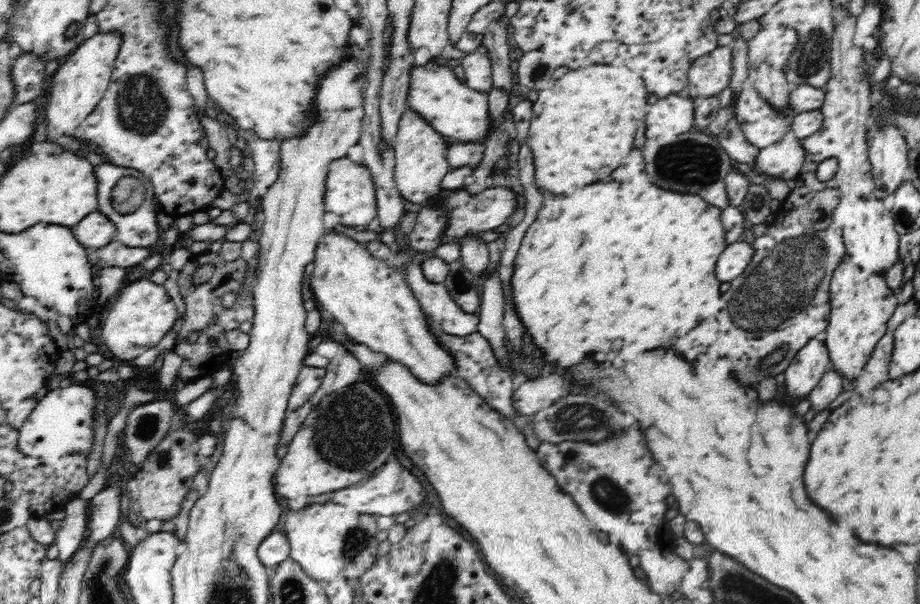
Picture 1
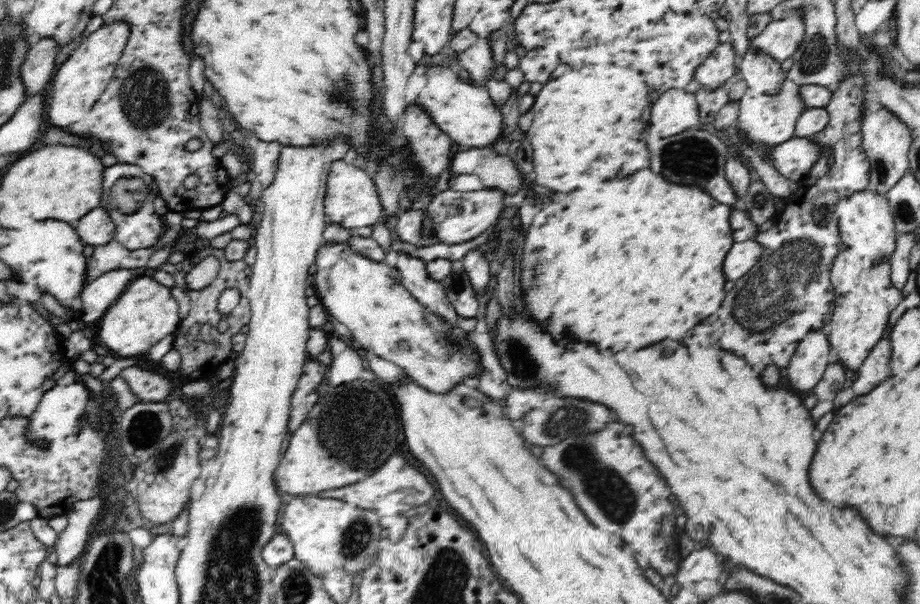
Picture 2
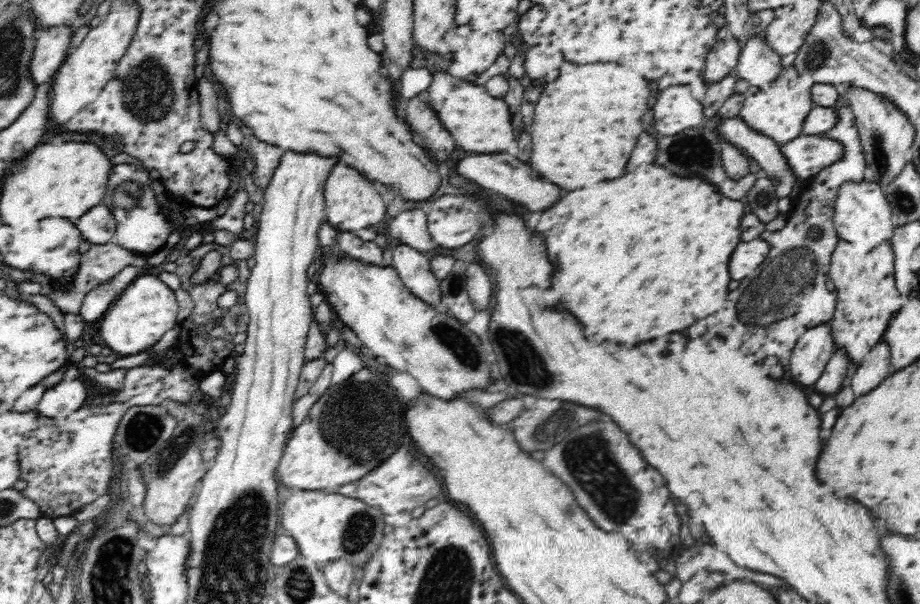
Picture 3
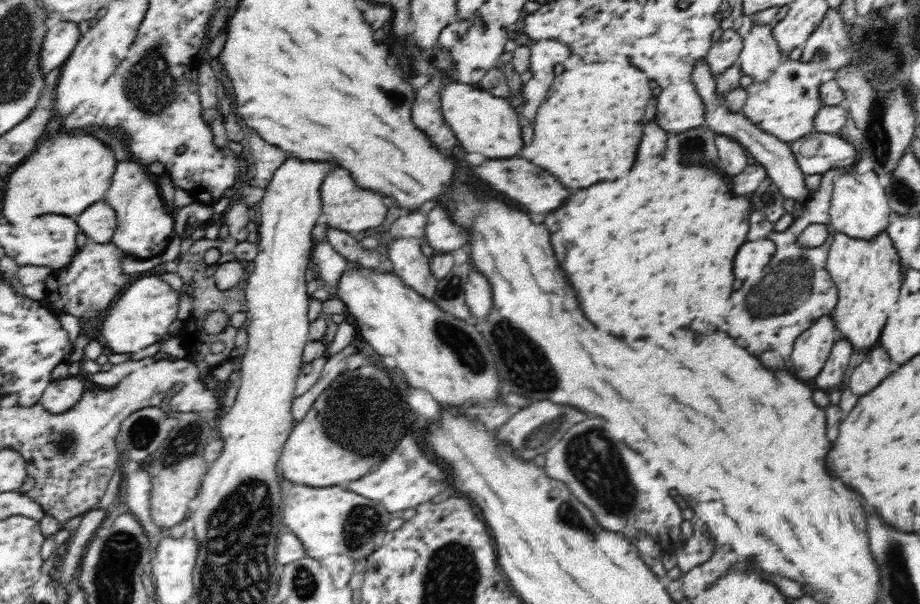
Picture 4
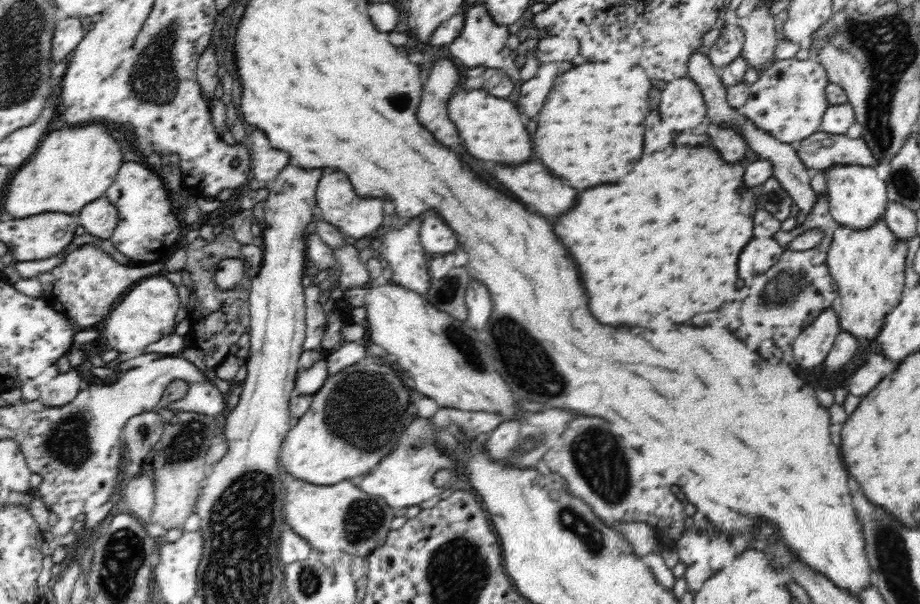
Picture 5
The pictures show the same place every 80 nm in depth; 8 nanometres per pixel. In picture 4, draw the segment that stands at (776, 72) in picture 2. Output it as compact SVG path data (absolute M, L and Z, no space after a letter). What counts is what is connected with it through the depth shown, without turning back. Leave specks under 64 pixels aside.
M772 24L754 25L743 32L743 49L736 64L754 84L764 82L776 69L783 58L776 46L776 39L772 37Z

